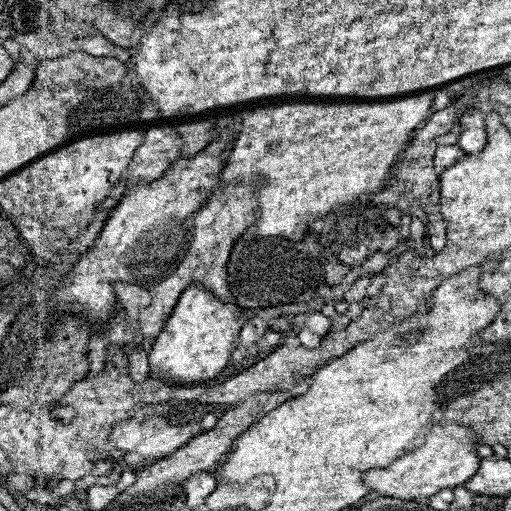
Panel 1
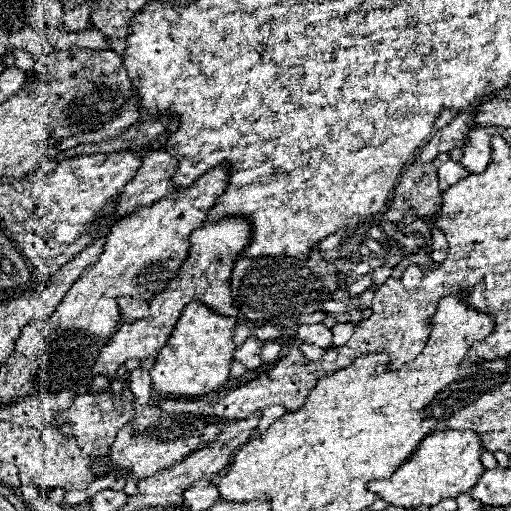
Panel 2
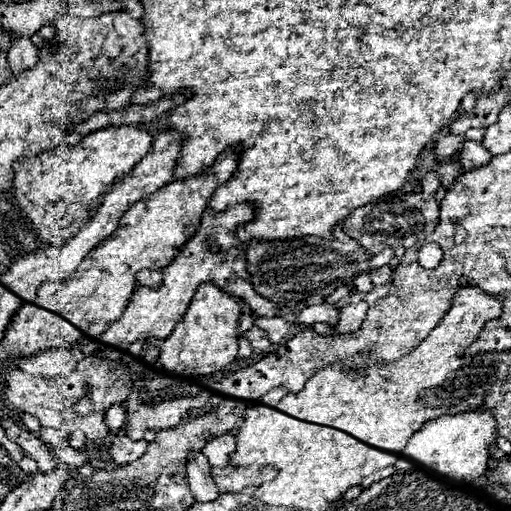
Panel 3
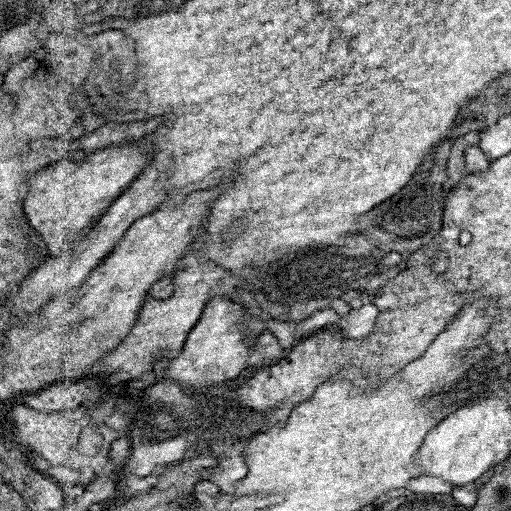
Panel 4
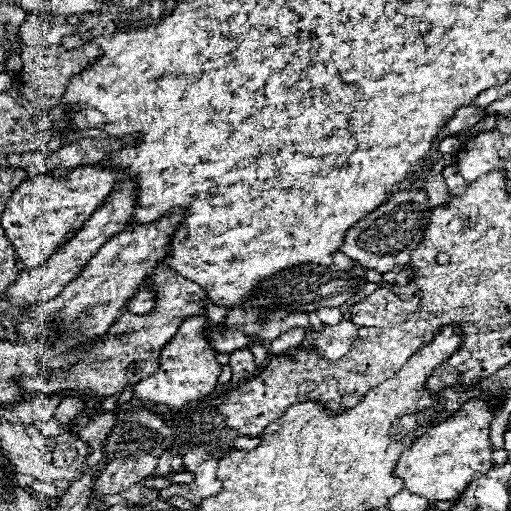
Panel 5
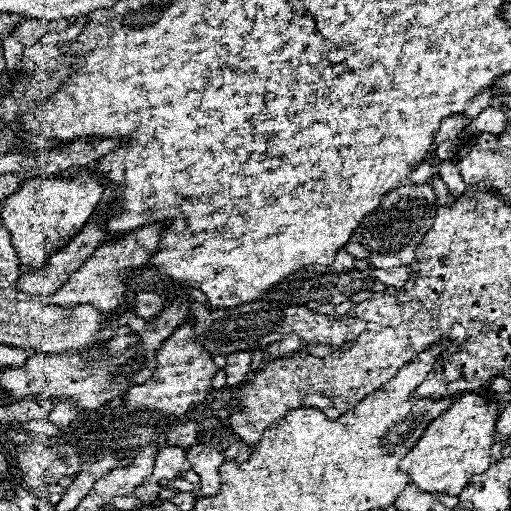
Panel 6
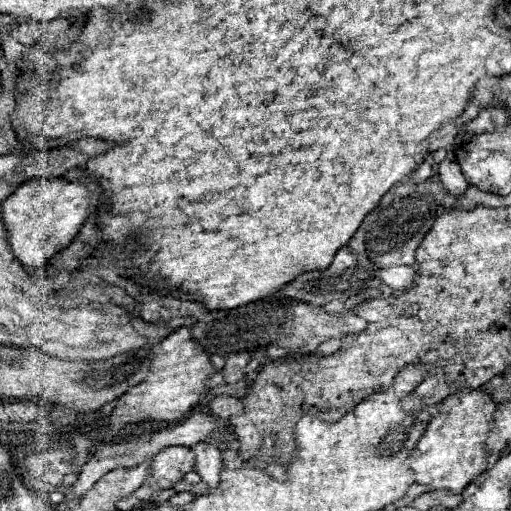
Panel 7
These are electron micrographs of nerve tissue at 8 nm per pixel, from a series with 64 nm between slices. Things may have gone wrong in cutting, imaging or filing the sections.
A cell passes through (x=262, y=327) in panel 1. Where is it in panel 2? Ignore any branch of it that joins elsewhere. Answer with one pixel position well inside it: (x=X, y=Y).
(x=249, y=353)

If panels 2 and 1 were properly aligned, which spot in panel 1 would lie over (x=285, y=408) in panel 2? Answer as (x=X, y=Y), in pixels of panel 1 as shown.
(x=282, y=396)

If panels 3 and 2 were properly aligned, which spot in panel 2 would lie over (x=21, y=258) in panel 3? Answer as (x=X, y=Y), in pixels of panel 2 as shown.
(x=6, y=289)

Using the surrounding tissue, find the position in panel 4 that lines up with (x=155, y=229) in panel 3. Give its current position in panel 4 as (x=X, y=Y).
(x=162, y=240)

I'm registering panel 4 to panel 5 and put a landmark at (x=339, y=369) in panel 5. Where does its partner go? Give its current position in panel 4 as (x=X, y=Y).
(x=364, y=352)

